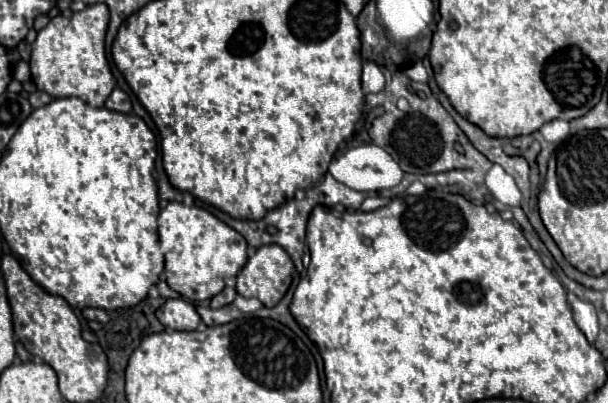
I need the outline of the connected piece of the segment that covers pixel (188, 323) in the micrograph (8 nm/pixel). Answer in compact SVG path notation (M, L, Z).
M183 298L167 300L163 306L159 306L157 318L163 326L167 326L171 330L197 330L199 322L201 322L197 308Z

